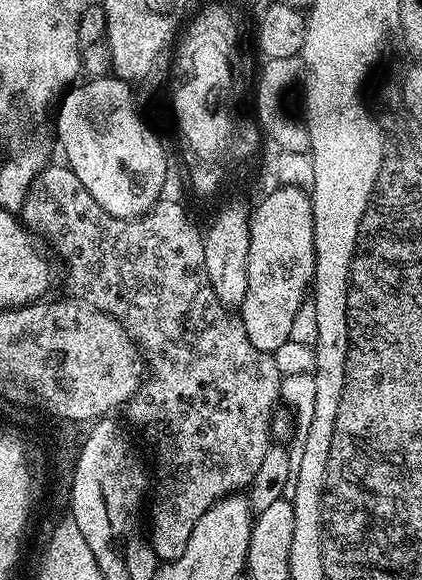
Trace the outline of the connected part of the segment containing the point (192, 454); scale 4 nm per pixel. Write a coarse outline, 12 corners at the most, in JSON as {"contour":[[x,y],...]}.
{"contour":[[47,164],[21,213],[148,377],[159,563],[245,491],[284,377],[180,203],[112,216]]}

